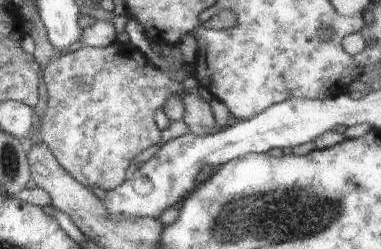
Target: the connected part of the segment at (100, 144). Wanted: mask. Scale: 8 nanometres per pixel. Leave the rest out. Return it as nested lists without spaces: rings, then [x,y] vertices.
[[[115,40],[105,47],[81,47],[71,53],[52,57],[44,67],[44,82],[47,88],[46,112],[37,125],[37,130],[53,157],[85,187],[98,186],[111,191],[120,186],[126,169],[138,154],[159,142],[161,130],[154,118],[156,110],[164,109],[166,100],[173,94],[182,93],[181,79],[157,69],[130,42]]]

